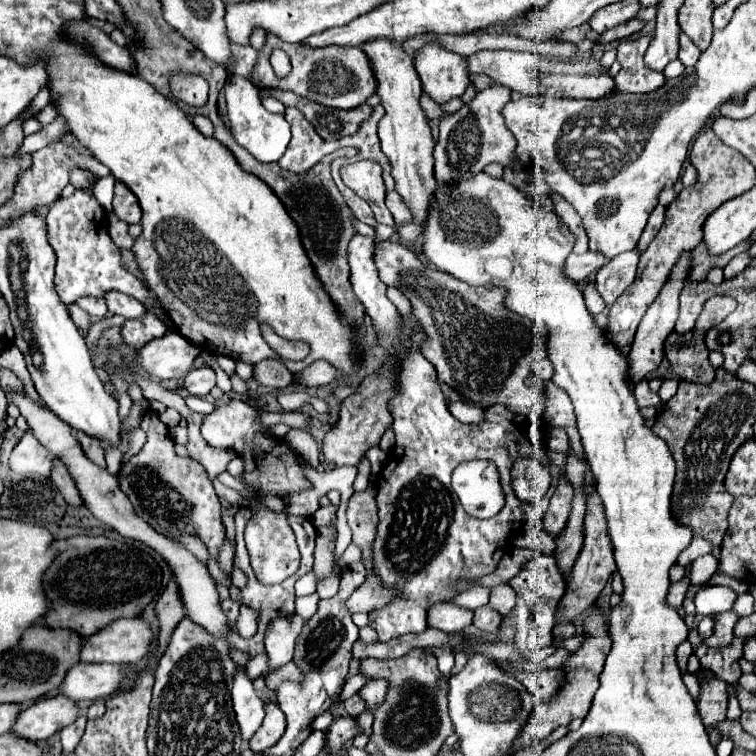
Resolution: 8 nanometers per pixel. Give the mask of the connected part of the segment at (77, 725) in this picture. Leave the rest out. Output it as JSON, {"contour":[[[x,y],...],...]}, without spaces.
{"contour":[[[80,712],[78,718],[62,730],[62,748],[64,748],[64,752],[70,752],[70,750],[76,748],[76,744],[80,742],[80,738],[84,734],[84,726],[86,726],[86,712]]]}

